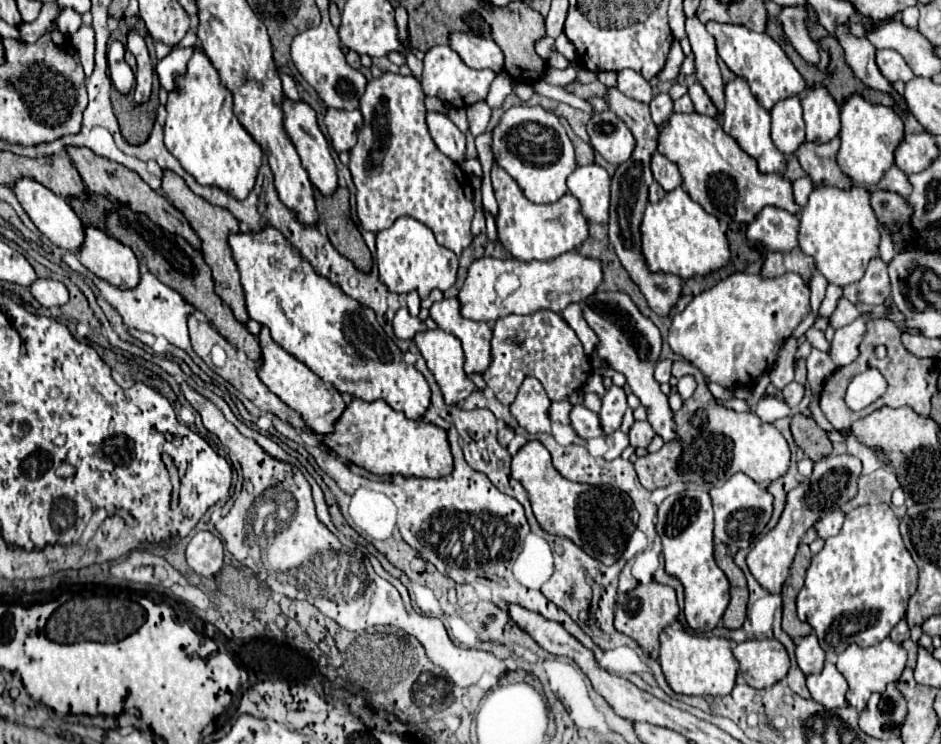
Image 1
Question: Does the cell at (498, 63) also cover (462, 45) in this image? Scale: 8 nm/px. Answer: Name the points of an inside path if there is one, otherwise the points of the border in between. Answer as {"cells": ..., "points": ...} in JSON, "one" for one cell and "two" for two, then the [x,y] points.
{"cells":"one","points":[[480,54]]}

